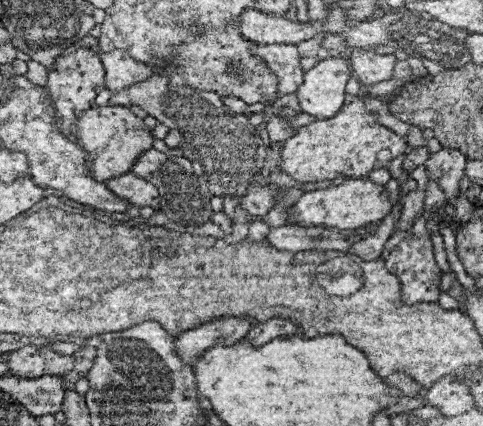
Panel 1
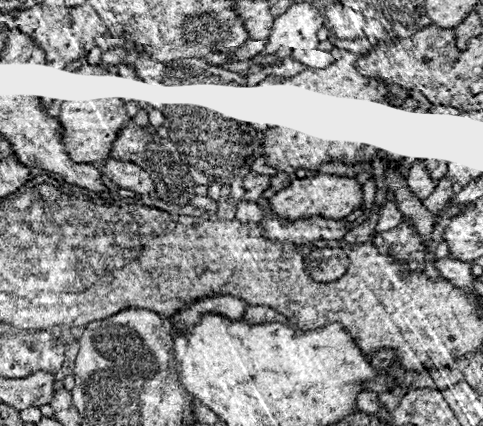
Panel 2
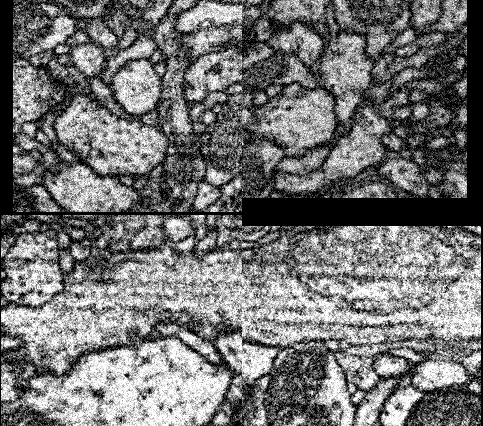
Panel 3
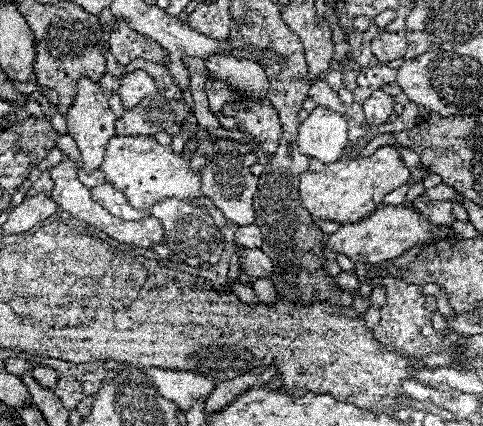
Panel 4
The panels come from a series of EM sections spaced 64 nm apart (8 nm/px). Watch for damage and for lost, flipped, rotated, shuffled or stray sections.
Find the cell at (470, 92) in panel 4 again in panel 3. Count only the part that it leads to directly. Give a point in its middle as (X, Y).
(18, 32)

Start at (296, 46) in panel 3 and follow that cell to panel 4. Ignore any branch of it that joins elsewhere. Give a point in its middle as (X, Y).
(134, 87)

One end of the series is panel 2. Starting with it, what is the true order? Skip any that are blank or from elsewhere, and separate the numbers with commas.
2, 1, 3, 4

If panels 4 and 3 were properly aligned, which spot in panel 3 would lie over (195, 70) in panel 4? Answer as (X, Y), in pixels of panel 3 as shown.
(244, 19)

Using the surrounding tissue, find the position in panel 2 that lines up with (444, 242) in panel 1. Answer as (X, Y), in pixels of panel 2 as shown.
(431, 229)

